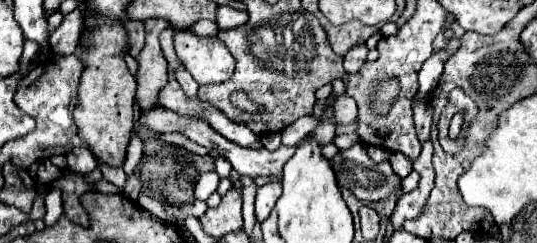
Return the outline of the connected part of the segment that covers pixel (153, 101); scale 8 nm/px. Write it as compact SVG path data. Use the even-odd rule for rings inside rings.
M145 19L147 41L143 51L137 55L139 69L135 73L137 79L135 103L139 107L139 113L161 107L157 95L167 85L167 59L163 57L159 45L159 33L167 27L169 23L165 19Z

